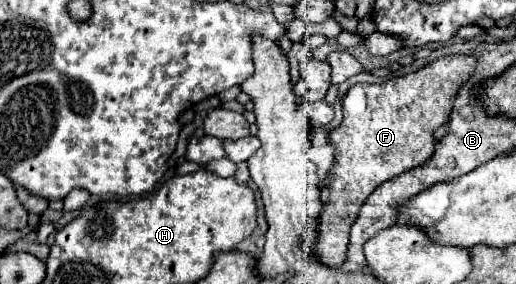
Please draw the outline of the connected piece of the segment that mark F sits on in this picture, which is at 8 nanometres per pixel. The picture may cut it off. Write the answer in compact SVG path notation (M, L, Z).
M445 56L425 68L389 80L385 84L365 84L367 108L359 116L345 116L343 122L329 132L329 144L335 150L331 168L335 192L319 214L319 234L313 246L315 258L327 268L339 268L347 254L349 228L357 218L367 196L385 180L391 180L429 160L435 148L435 130L443 126L453 108L453 96L473 74L475 58Z

